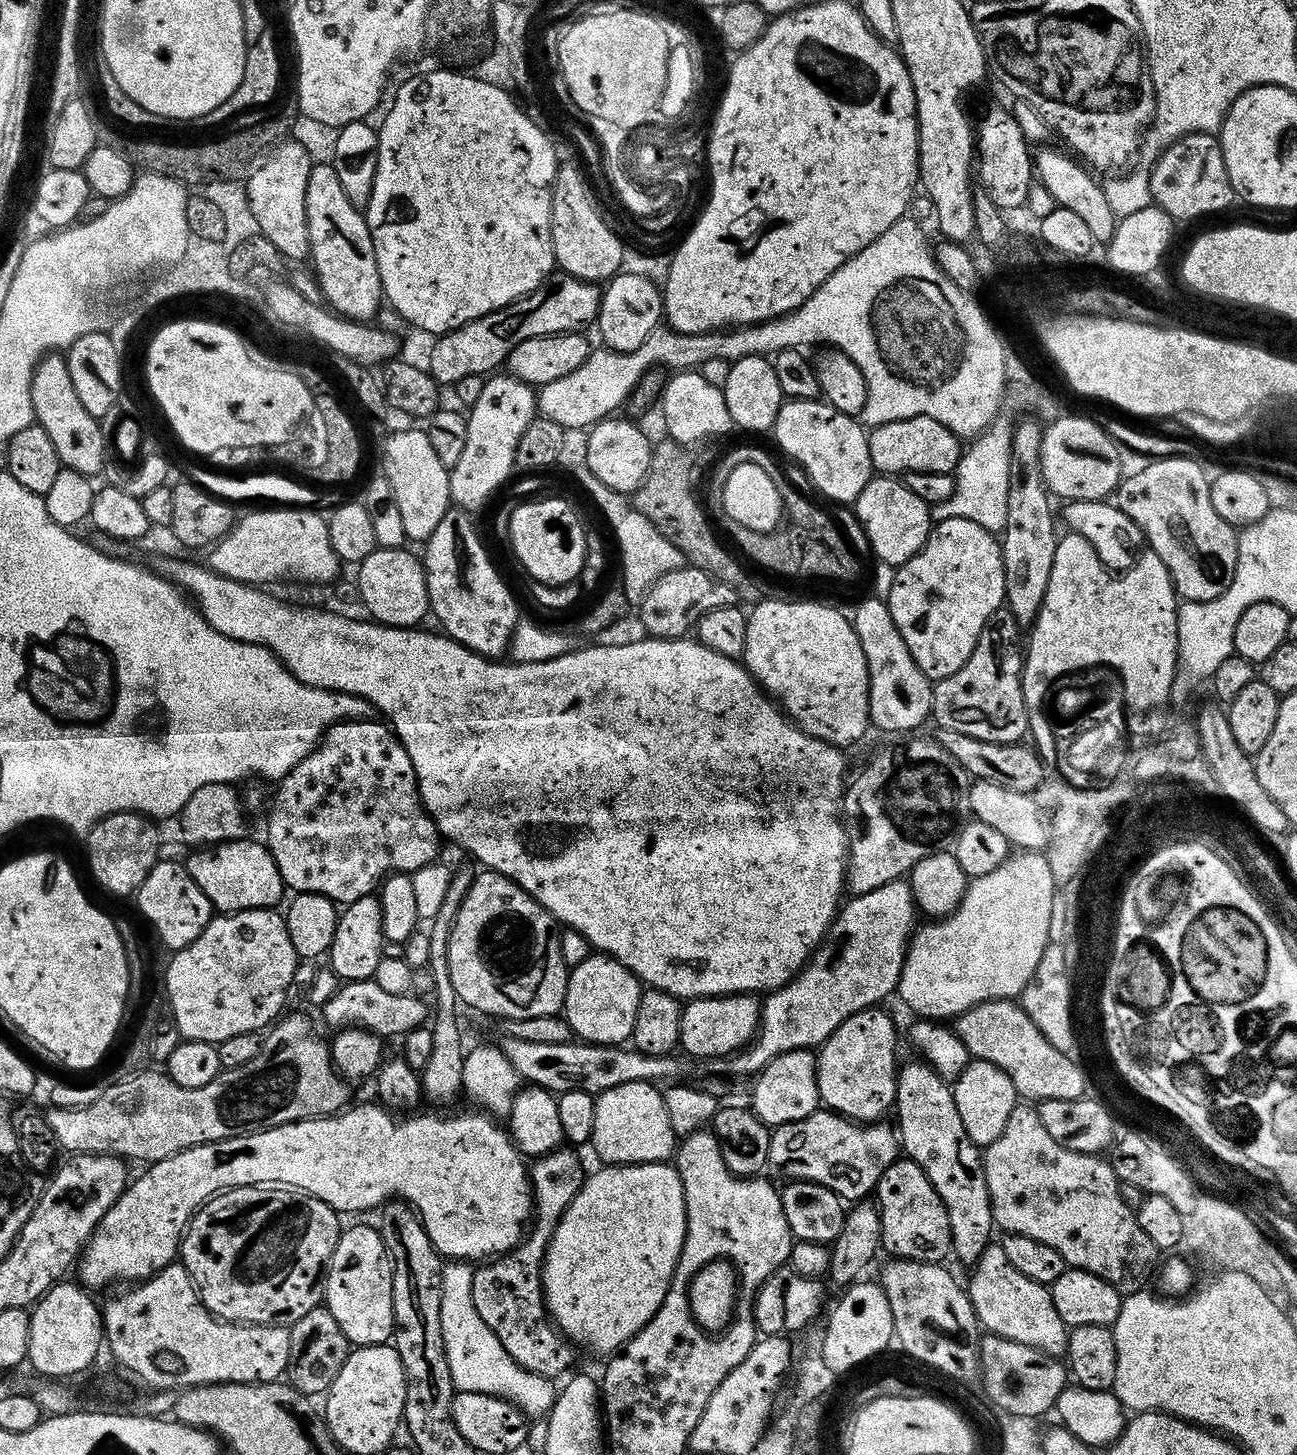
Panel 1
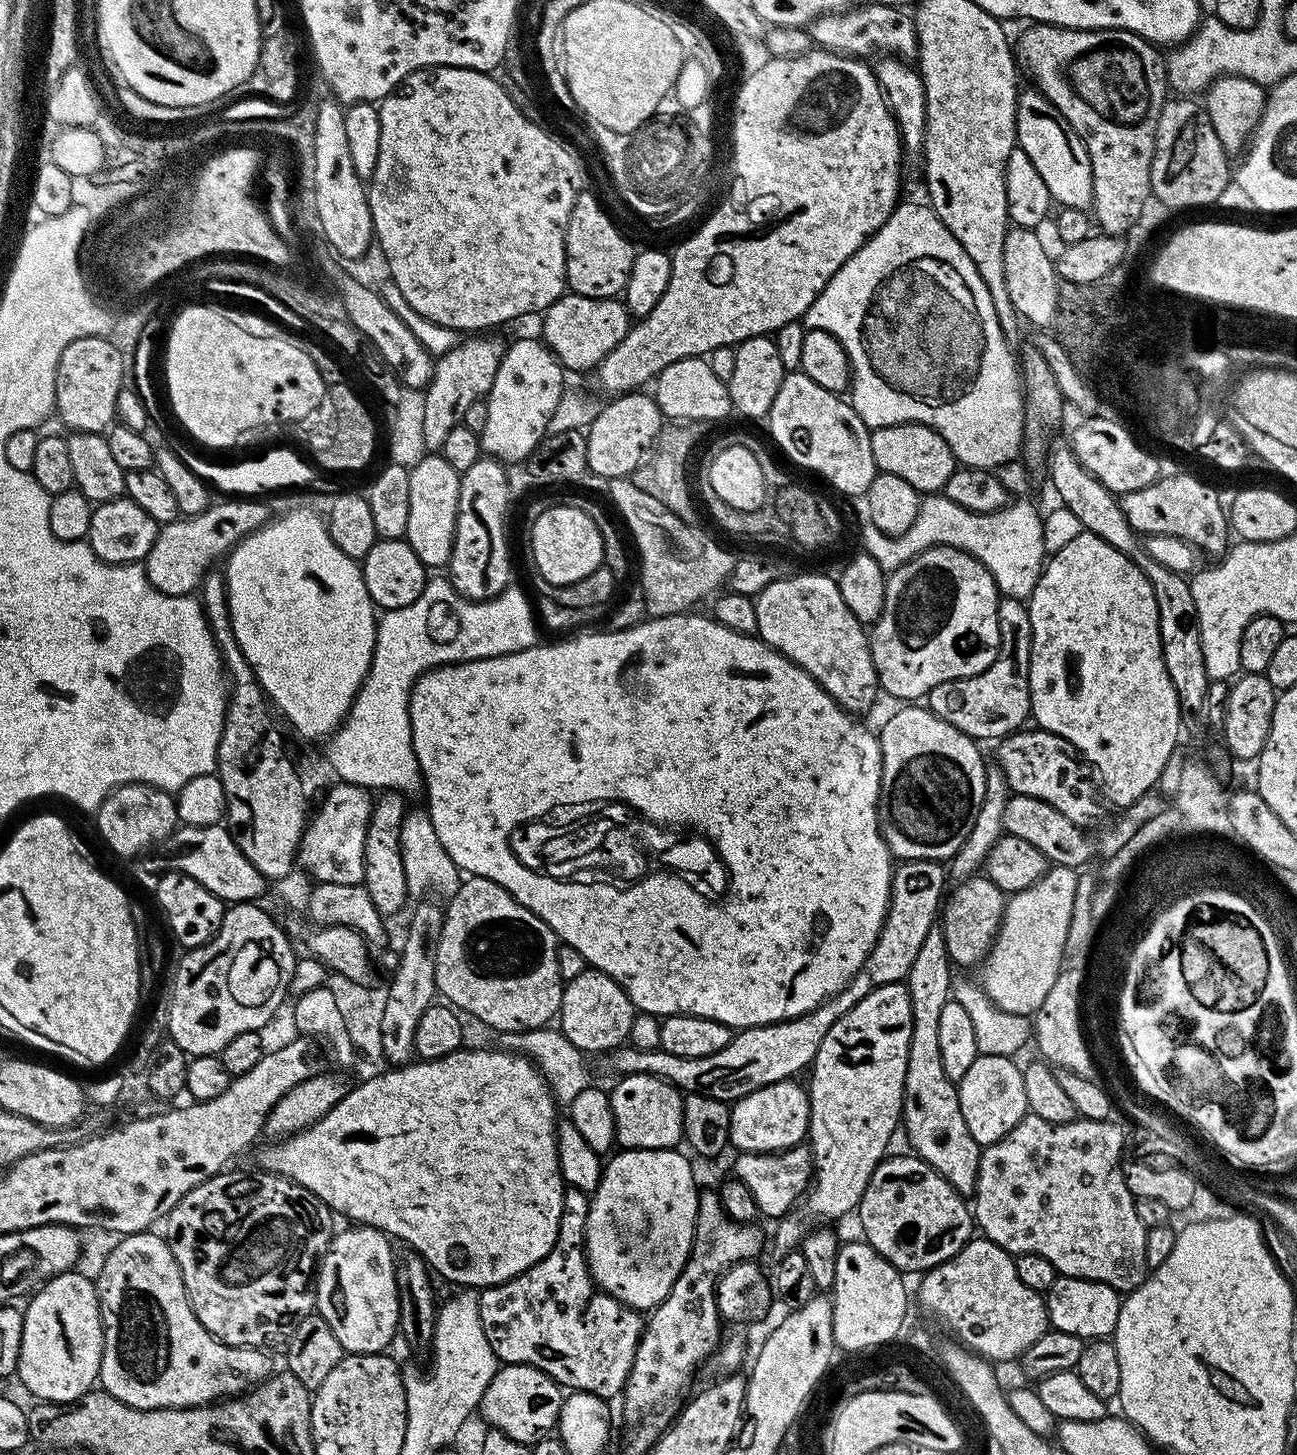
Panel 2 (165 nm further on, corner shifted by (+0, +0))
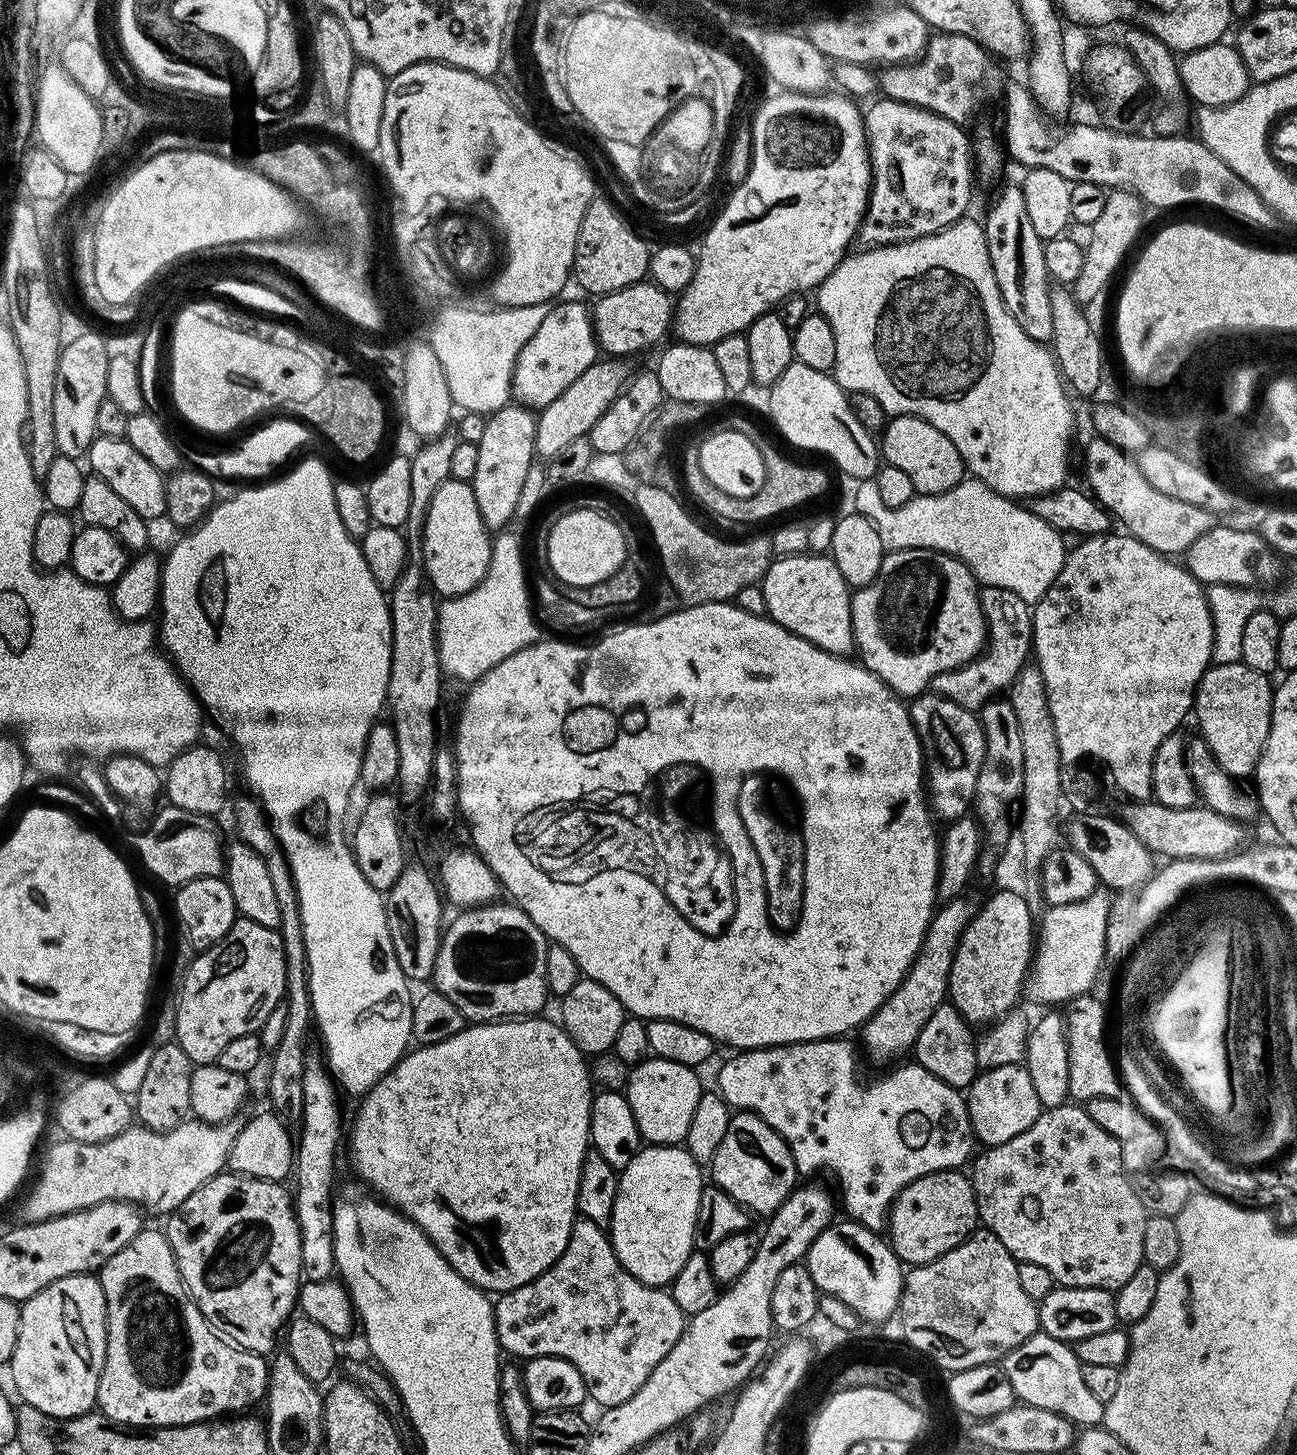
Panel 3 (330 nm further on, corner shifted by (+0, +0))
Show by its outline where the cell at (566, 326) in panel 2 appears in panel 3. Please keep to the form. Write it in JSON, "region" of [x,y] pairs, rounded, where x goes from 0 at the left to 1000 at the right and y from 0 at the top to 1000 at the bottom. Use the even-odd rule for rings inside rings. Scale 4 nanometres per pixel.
{"region":[[[502,194],[487,195],[480,199],[462,204],[455,212],[456,227],[463,243],[472,246],[485,246],[490,242],[503,239],[512,230],[516,230],[520,216],[520,206]]]}

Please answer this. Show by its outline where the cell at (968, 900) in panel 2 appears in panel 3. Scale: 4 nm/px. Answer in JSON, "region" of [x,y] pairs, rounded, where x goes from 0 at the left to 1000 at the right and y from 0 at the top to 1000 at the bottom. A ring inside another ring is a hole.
{"region":[[[774,610],[768,613],[759,621],[753,625],[753,630],[746,634],[742,642],[740,649],[737,651],[736,664],[731,673],[730,687],[737,692],[743,700],[750,705],[761,705],[776,698],[784,692],[783,687],[788,685],[790,673],[793,669],[797,658],[797,627],[786,612],[779,613]]]}

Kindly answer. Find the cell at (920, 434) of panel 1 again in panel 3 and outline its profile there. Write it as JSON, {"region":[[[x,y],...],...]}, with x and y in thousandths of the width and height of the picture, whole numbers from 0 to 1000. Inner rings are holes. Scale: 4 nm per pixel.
{"region":[[[688,286],[685,289],[682,294],[682,300],[678,300],[677,302],[681,318],[685,322],[696,323],[707,340],[729,340],[744,329],[745,322],[742,312],[739,312],[739,307],[736,307],[736,304],[732,304],[732,301],[726,298],[726,296],[717,293],[717,290],[707,286]]]}

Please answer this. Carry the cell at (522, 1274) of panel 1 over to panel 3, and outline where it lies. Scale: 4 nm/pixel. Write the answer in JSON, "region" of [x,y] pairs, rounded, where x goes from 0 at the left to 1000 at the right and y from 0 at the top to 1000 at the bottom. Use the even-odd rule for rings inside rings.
{"region":[[[445,837],[441,841],[439,854],[436,854],[436,859],[433,859],[430,867],[427,867],[427,870],[424,870],[420,874],[415,876],[415,878],[406,881],[406,884],[399,884],[392,888],[385,889],[382,891],[379,902],[381,903],[382,919],[386,927],[391,931],[392,929],[395,931],[392,933],[400,933],[404,936],[419,932],[436,933],[436,936],[442,937],[446,942],[446,944],[449,944],[449,947],[453,953],[454,960],[457,963],[460,962],[463,964],[462,967],[463,968],[473,968],[476,966],[476,964],[483,964],[483,961],[486,961],[486,958],[489,958],[489,955],[492,955],[492,953],[495,953],[495,950],[498,950],[498,947],[501,947],[501,942],[504,942],[504,939],[507,939],[507,936],[510,936],[510,933],[513,933],[513,931],[517,931],[517,928],[520,928],[520,922],[523,922],[529,909],[528,903],[526,900],[523,900],[523,895],[520,895],[517,887],[492,881],[492,878],[489,878],[489,876],[483,874],[480,870],[480,867],[476,867],[476,865],[472,858],[470,847],[463,842],[449,837]]]}

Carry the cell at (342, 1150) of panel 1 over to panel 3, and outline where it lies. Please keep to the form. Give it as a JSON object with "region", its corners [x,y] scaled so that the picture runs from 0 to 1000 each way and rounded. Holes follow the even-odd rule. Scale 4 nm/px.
{"region":[[[414,697],[385,702],[364,702],[350,711],[350,713],[344,713],[344,716],[318,720],[288,748],[281,751],[277,757],[278,759],[274,764],[274,770],[271,773],[271,781],[268,784],[271,803],[278,808],[275,809],[306,833],[316,836],[333,852],[341,865],[344,865],[344,867],[347,867],[347,870],[350,870],[350,873],[359,878],[359,881],[377,889],[406,884],[406,881],[415,878],[415,876],[427,870],[433,859],[436,859],[441,841],[446,837],[446,810],[449,810],[450,797],[455,791],[453,780],[458,743],[451,724],[440,715],[437,708],[428,700],[419,700]]]}

